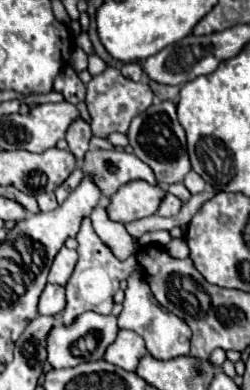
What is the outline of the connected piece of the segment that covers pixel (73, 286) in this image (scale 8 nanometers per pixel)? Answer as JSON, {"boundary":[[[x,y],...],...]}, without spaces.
{"boundary":[[[89,217],[84,218],[75,236],[77,240],[77,252],[79,252],[79,262],[75,266],[75,272],[71,274],[69,282],[67,282],[67,308],[63,310],[63,322],[73,322],[73,318],[77,318],[77,314],[83,314],[85,310],[93,310],[99,314],[109,314],[113,308],[113,294],[119,290],[119,282],[125,280],[131,272],[135,272],[137,260],[135,254],[121,262],[117,260],[111,250],[99,240],[99,236],[95,234]]]}

